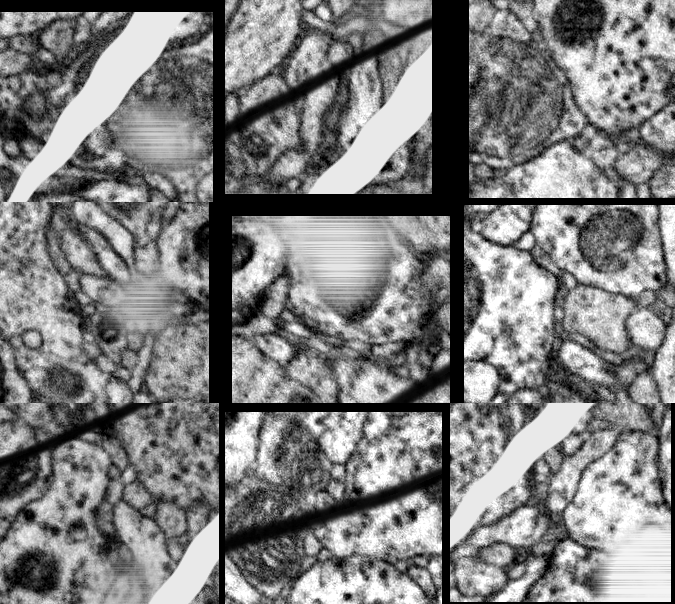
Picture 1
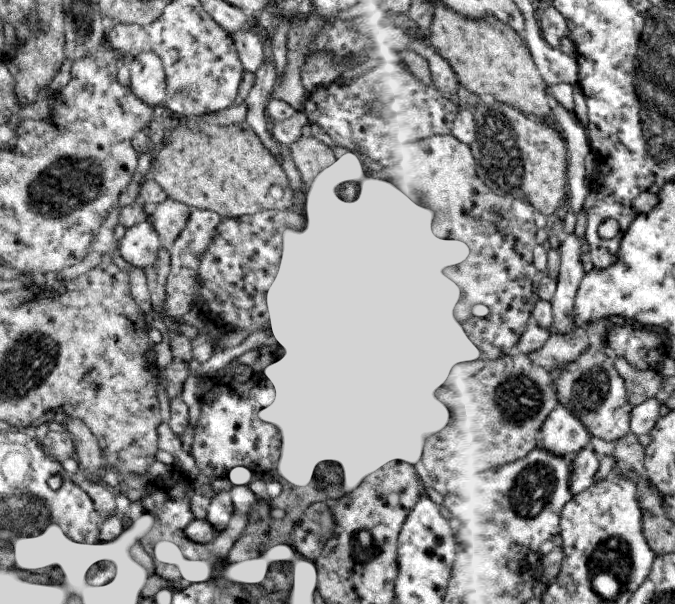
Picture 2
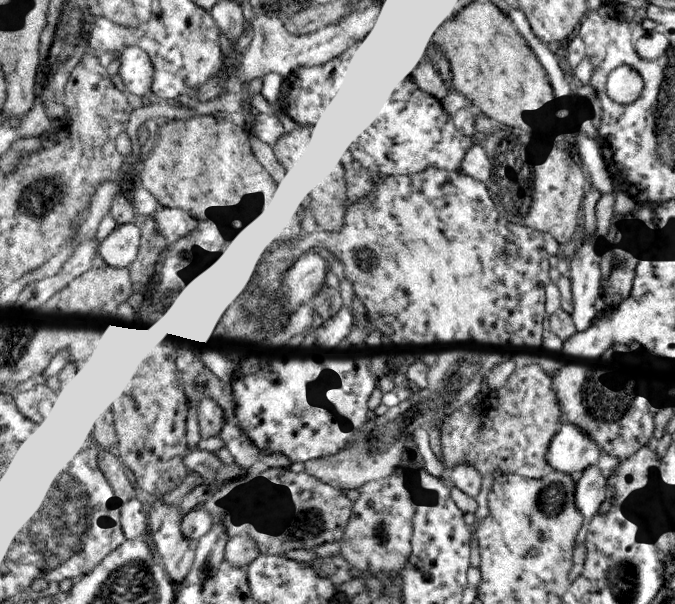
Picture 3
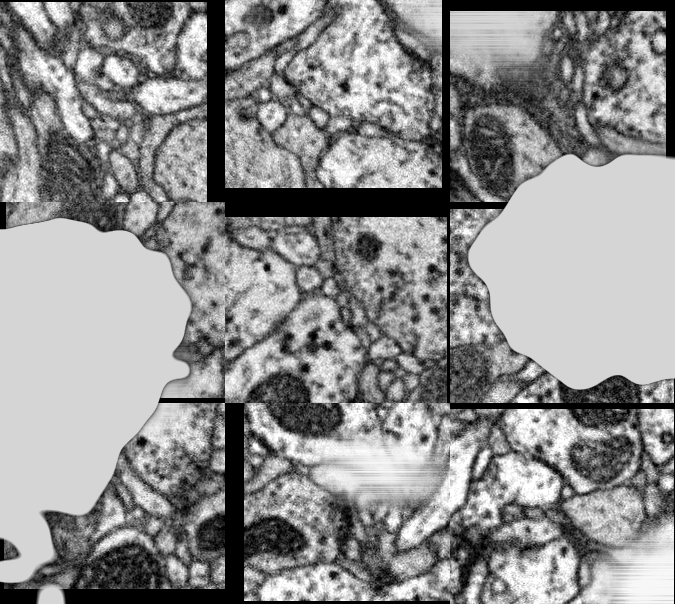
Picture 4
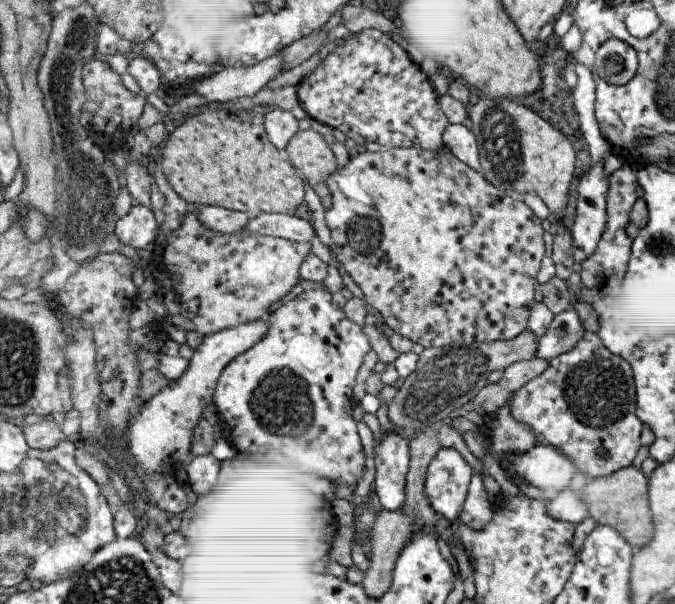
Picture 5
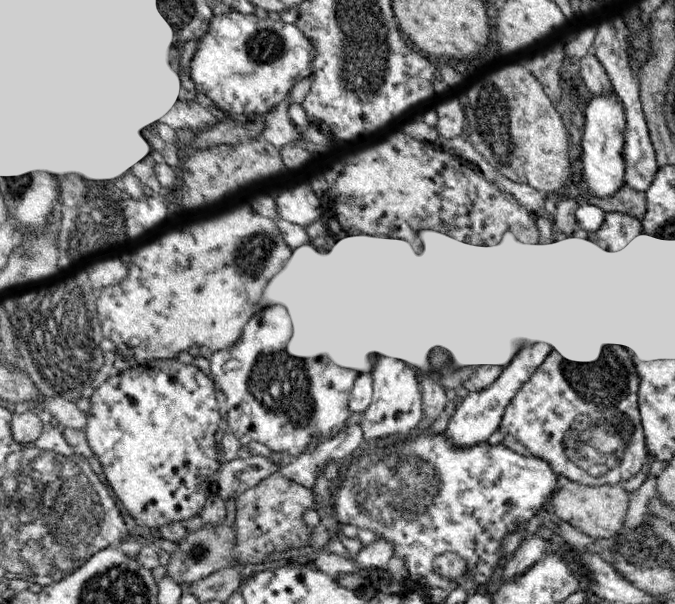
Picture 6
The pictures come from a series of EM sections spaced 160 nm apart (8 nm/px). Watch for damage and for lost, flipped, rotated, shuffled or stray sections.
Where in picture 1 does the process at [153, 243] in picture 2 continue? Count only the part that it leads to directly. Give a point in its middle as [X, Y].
[5, 244]

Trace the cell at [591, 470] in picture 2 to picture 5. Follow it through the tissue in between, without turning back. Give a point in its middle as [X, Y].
[568, 506]

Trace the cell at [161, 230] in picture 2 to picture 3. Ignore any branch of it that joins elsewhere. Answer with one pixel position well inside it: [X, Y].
[175, 224]

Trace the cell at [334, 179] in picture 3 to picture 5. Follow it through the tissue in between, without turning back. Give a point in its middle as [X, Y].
[309, 152]

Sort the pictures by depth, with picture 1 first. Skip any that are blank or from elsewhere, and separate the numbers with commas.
1, 6, 4, 5, 3, 2

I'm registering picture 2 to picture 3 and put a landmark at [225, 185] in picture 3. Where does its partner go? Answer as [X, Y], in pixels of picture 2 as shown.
[238, 184]

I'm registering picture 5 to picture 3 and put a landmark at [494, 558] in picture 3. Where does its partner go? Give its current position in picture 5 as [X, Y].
[477, 561]

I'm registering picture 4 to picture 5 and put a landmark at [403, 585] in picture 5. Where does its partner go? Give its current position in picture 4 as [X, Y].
[422, 582]

